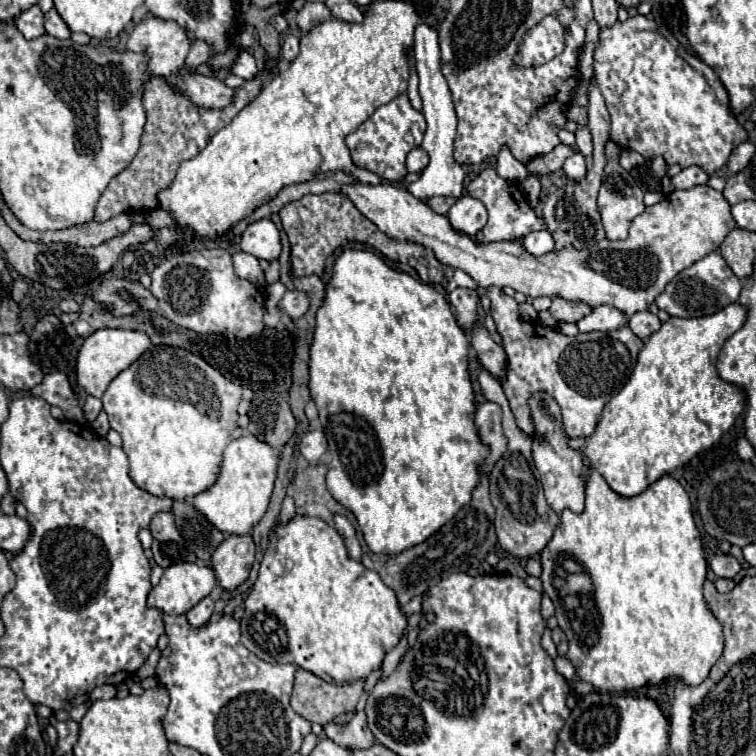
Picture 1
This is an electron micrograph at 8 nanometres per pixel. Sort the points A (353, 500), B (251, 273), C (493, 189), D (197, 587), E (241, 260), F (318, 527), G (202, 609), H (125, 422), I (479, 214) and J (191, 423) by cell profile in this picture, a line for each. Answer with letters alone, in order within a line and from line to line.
A
B E
C
D
F
G
H J
I

